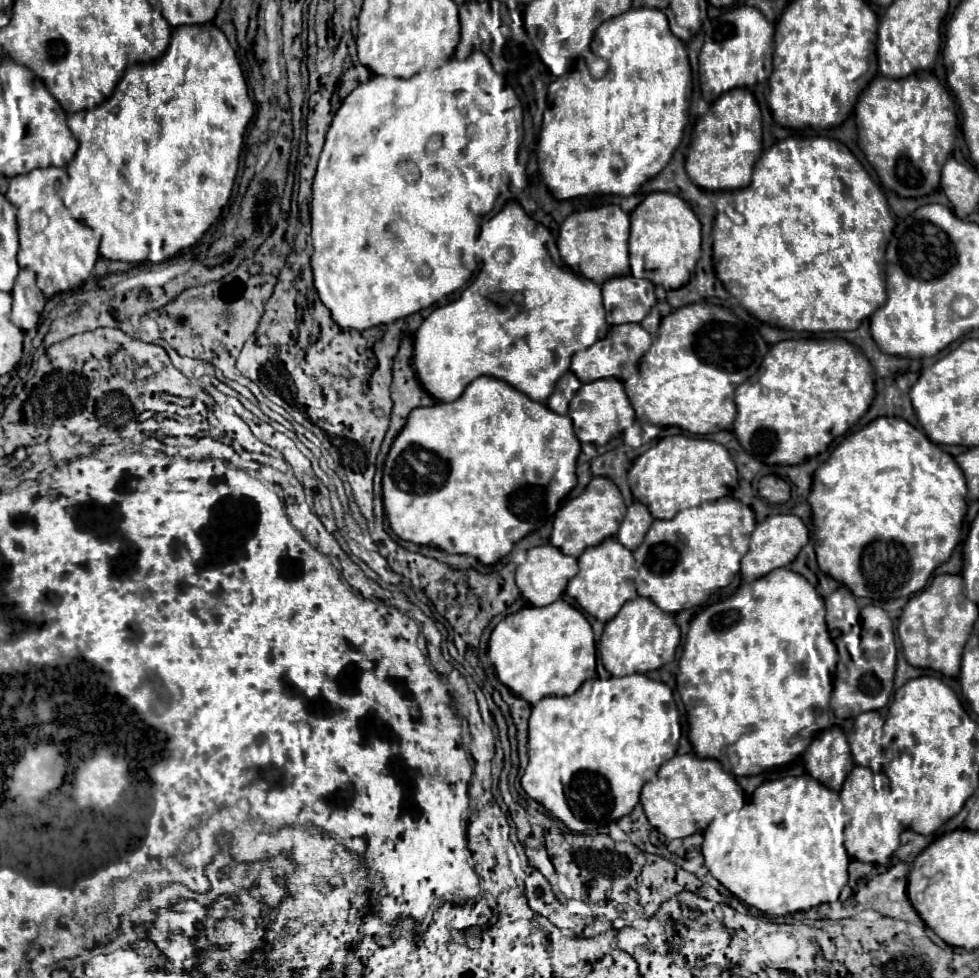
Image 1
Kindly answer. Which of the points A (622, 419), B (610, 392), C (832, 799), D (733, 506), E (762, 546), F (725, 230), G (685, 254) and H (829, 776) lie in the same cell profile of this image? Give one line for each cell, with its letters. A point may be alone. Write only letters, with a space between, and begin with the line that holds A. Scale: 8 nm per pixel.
A B
C
D
E
F
G
H

